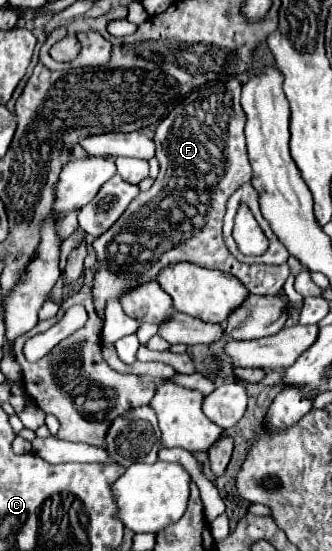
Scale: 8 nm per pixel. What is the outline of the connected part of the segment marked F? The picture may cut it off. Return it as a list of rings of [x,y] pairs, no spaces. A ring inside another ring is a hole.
[[[230,78],[224,84],[214,86],[200,86],[192,90],[174,110],[158,124],[154,132],[154,144],[156,144],[156,158],[160,162],[160,174],[154,180],[152,188],[146,192],[140,192],[132,204],[126,208],[124,216],[108,228],[108,232],[94,238],[92,246],[96,250],[96,258],[100,264],[100,270],[96,270],[94,276],[94,304],[96,312],[100,316],[100,322],[104,322],[104,308],[110,298],[118,300],[124,296],[124,292],[130,292],[132,288],[138,288],[140,284],[146,284],[146,280],[156,280],[158,272],[164,270],[164,266],[176,264],[176,262],[198,262],[204,268],[210,270],[222,270],[238,280],[252,292],[252,294],[272,294],[276,296],[280,288],[284,286],[286,278],[290,276],[288,264],[282,266],[264,266],[264,264],[242,264],[238,262],[226,248],[222,240],[222,218],[226,210],[226,200],[230,194],[240,188],[244,182],[252,178],[252,168],[246,154],[246,140],[244,140],[244,110],[240,106],[240,82],[236,78]]]

